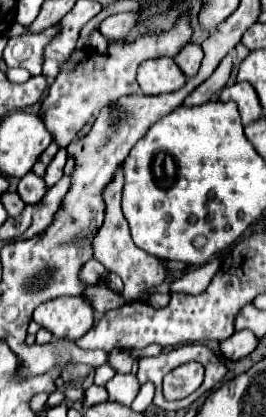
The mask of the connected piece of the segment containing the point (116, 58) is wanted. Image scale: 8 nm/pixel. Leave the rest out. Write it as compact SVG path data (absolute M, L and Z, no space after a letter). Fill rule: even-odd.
M181 18L171 32L139 36L133 44L109 44L109 56L101 56L93 48L75 50L73 58L69 58L69 64L61 68L57 80L49 86L49 92L41 104L41 118L49 128L49 132L53 134L53 140L61 144L61 148L67 148L73 140L77 140L77 134L87 124L87 120L93 114L97 114L105 104L111 104L113 100L125 94L139 92L135 74L143 60L159 56L175 56L189 40L191 40L189 20Z

